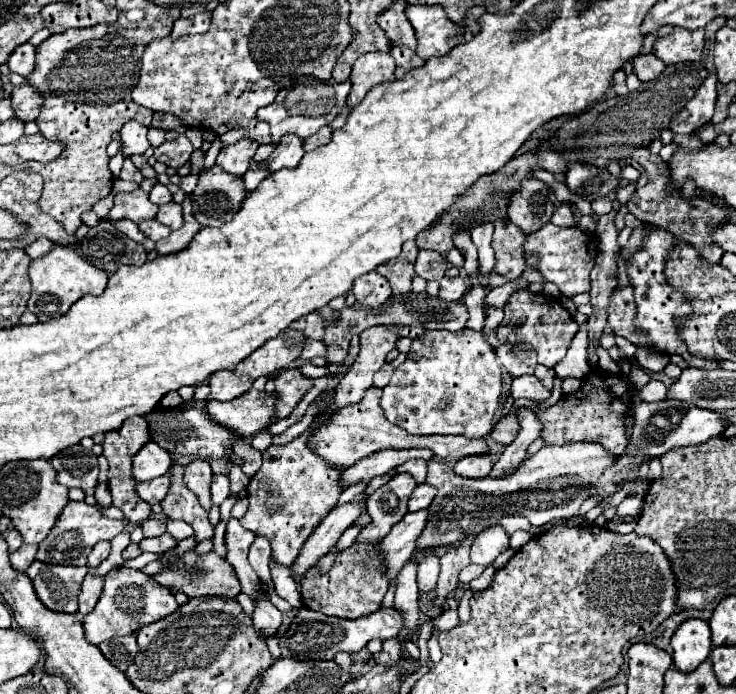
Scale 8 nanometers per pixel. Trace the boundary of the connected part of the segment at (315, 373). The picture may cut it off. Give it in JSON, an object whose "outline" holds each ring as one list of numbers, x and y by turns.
{"outline":[[307,362,305,366,301,366,301,372,307,374,309,378,321,378,321,376,327,376,329,374,329,368,327,366,315,366,315,364]]}

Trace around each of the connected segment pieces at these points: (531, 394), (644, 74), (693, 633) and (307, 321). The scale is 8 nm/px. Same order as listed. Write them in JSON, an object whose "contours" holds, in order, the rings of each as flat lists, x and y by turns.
{"contours":[[[519,376,513,380,511,396,515,400,535,400,543,402,551,396,551,390,537,376]],[[645,54,645,56,635,56,633,58,633,72,637,74,637,78,641,82,647,82,647,80,653,80,653,78,659,78,659,74,665,70,665,64,655,58,655,54]],[[689,618,671,636,673,664,681,672,693,672,713,650,709,624,705,620]],[[311,312,303,318,299,318,297,322,291,324,291,328,299,328,305,332,307,338,313,338,313,340,321,340,323,338,323,318,319,318,317,312]]]}

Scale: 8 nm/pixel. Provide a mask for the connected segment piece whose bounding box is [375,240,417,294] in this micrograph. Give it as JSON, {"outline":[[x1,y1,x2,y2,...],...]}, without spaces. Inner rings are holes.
{"outline":[[409,240,403,244,401,256,397,260,375,268,379,274,383,274,391,282,393,294,407,294,411,290,411,278,415,274,413,270,415,258,417,258,417,246,415,246,415,240]]}

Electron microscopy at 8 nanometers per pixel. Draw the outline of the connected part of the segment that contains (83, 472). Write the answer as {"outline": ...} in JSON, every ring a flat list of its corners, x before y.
{"outline":[[81,444,61,450,49,462,57,470,57,482,63,486,81,488,81,490,89,490,97,486,97,474,99,474,97,456,85,450]]}

